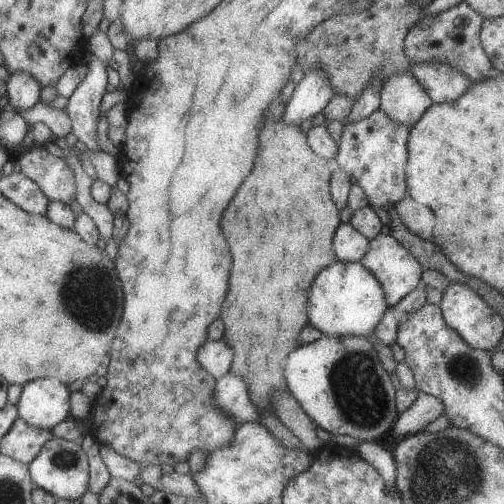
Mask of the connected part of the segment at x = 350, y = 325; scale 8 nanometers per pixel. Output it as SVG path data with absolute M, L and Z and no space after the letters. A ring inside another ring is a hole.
M335 261L315 276L307 296L307 318L309 325L329 336L371 335L379 320L387 310L385 294L377 279L369 270L363 268L360 261Z

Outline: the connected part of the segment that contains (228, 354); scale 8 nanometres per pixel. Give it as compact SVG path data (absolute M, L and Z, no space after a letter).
M207 340L197 350L197 362L199 362L199 366L205 368L205 372L209 372L215 380L221 378L223 374L227 374L231 358L233 358L233 351L223 340L219 340L219 342Z

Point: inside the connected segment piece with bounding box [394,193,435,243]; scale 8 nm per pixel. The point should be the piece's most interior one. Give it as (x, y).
(418, 219)

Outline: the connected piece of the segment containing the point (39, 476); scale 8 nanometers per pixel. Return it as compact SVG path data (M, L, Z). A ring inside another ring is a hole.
M53 437L45 442L39 454L28 464L31 480L41 489L52 494L56 499L80 499L88 487L87 454L83 452L80 443Z

